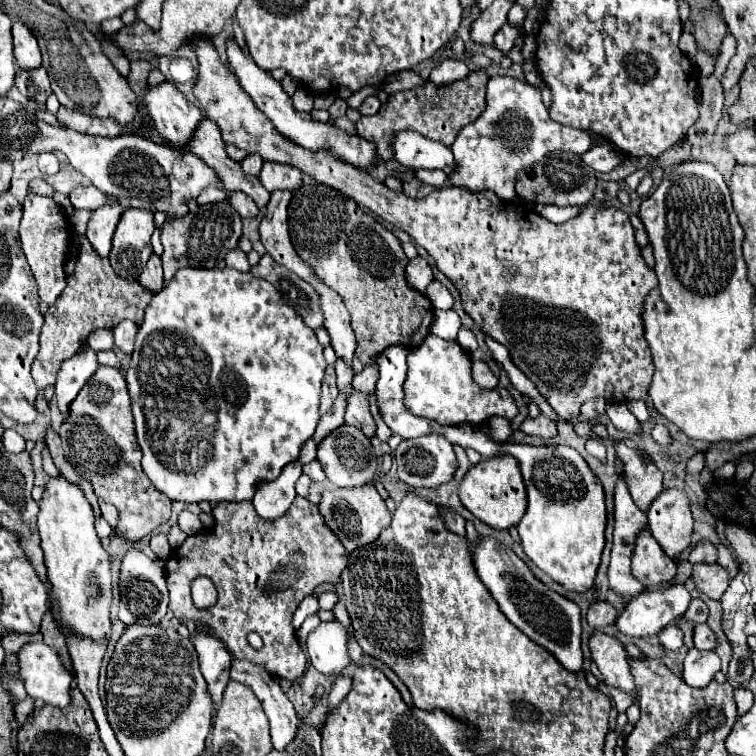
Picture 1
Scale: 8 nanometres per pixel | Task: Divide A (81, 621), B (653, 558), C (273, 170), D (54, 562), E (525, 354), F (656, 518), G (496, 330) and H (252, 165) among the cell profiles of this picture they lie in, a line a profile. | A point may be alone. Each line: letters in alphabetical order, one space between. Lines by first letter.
A D
B
C
E G
F
H

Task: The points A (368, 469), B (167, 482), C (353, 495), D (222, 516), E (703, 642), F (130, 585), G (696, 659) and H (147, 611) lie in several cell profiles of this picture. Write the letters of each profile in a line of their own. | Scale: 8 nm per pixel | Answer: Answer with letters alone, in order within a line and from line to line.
A
B
C
D
E
F H
G

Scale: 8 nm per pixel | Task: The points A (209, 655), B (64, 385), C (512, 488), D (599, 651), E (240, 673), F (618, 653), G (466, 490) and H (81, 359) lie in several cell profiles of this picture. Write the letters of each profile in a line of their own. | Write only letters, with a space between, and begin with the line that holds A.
A
B H
C G
D F
E

